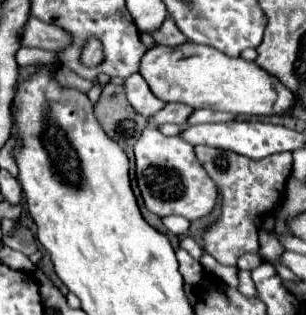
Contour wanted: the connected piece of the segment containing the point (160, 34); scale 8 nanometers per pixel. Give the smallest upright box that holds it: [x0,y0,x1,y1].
[151,16,187,46]

